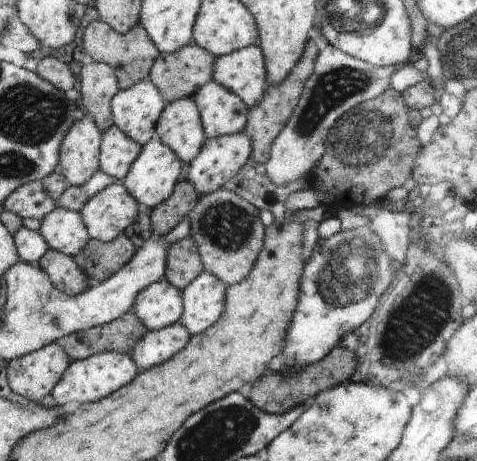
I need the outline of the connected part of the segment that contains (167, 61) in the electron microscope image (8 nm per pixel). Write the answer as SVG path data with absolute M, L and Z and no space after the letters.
M190 42L172 54L159 53L150 69L149 79L168 103L173 100L193 97L204 84L208 84L213 79L216 59L217 57L211 52Z

